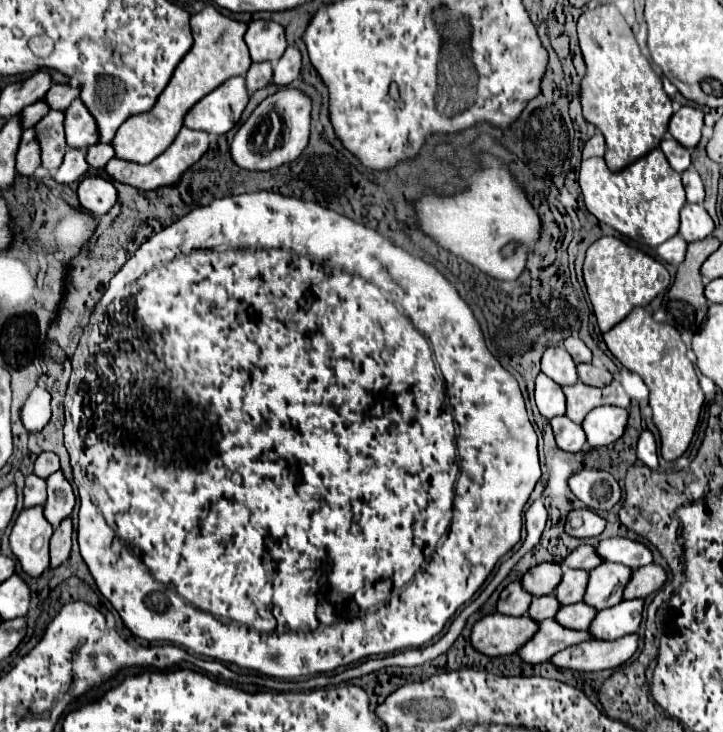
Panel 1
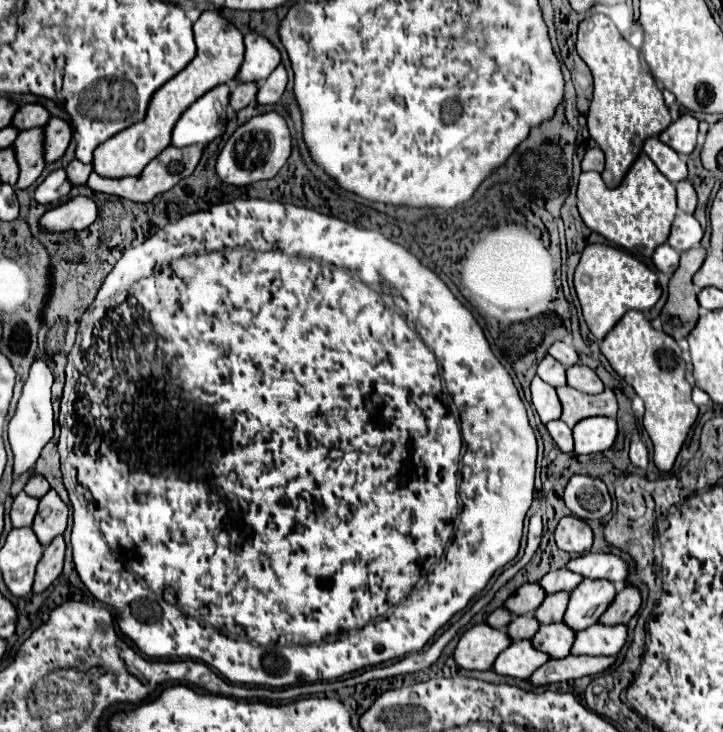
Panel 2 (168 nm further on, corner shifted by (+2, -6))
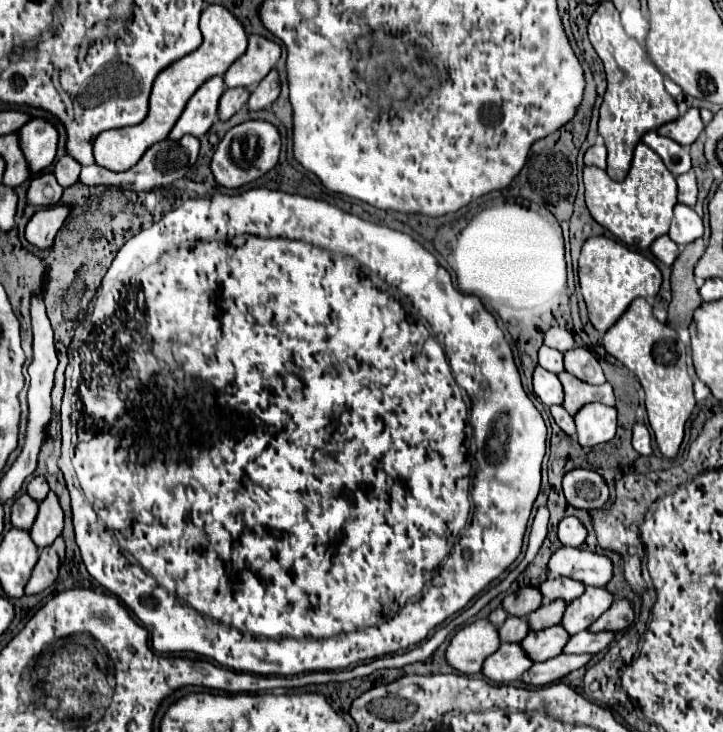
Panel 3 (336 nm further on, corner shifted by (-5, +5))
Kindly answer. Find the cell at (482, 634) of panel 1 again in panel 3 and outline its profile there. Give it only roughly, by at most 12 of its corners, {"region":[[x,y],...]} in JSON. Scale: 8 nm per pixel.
{"region":[[488,619],[462,627],[446,649],[446,661],[462,675],[476,675],[500,647]]}

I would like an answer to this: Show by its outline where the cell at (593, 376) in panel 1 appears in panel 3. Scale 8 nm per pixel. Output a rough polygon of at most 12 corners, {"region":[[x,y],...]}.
{"region":[[586,347],[564,353],[564,369],[592,385],[606,383]]}

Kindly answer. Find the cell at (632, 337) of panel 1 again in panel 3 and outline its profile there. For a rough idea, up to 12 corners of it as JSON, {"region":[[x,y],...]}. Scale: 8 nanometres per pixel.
{"region":[[634,299],[602,345],[640,379],[658,449],[696,407],[684,343]]}

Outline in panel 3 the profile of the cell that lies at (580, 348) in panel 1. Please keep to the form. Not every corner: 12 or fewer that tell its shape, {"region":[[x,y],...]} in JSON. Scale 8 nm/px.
{"region":[[552,327],[544,335],[544,345],[564,353],[574,347],[566,329]]}

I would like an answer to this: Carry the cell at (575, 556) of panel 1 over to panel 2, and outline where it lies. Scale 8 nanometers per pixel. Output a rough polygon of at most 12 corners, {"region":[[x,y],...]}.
{"region":[[549,572],[539,582],[547,594],[575,590],[583,576],[577,572]]}

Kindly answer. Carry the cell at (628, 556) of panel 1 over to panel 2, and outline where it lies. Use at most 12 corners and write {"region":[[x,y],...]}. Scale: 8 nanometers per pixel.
{"region":[[585,552],[567,564],[585,578],[625,586],[629,564],[617,554]]}

